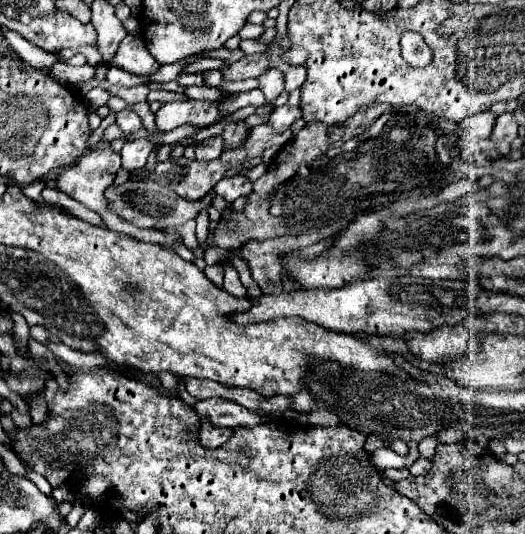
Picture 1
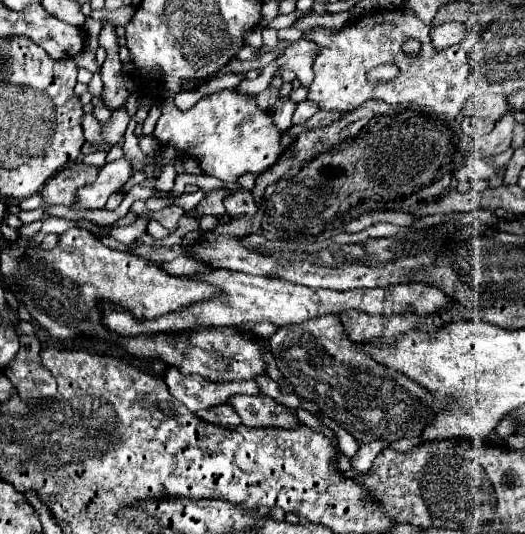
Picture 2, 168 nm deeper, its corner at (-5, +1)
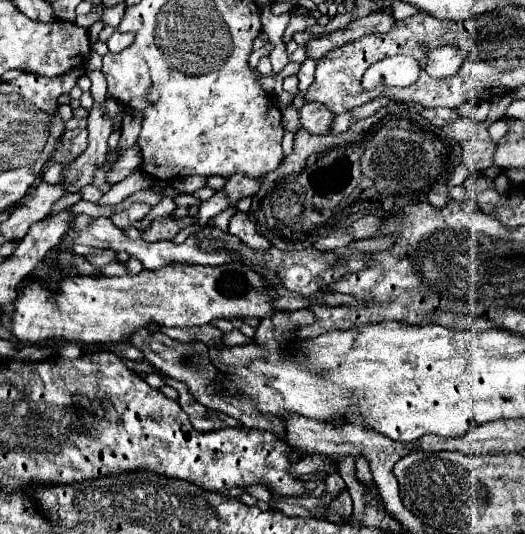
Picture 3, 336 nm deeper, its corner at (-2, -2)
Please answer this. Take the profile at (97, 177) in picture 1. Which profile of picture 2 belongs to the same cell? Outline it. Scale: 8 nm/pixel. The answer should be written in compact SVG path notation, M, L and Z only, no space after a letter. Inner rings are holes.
M73 163L71 167L61 169L55 177L51 177L41 189L43 197L51 205L73 205L73 197L77 197L77 189L81 185L91 185L97 179L99 167Z

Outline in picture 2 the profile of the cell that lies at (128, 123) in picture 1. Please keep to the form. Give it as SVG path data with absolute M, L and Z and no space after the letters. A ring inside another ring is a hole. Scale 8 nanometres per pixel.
M117 109L117 113L113 113L111 119L103 125L103 137L105 137L105 141L111 143L111 145L119 143L119 139L125 135L127 123L129 123L127 111L125 109Z

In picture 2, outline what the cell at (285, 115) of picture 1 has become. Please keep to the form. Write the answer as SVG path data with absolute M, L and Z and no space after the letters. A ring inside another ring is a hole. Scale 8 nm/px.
M301 101L301 103L297 103L297 109L295 109L295 113L293 113L293 125L297 125L297 123L303 123L303 121L307 121L311 115L315 115L319 111L319 107L317 105L313 105L313 101Z

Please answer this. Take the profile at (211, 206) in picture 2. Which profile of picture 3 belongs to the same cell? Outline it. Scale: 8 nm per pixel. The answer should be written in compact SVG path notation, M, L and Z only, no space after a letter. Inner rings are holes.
M232 176L228 180L228 184L224 186L228 198L230 198L230 204L236 206L236 202L244 196L254 196L262 186L262 178L250 178L250 176Z

